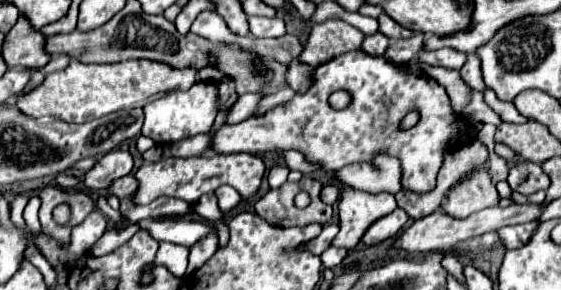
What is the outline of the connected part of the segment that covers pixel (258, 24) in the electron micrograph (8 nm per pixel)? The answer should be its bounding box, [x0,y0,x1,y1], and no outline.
[248,16,286,38]

